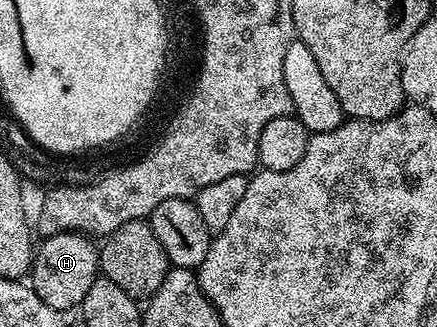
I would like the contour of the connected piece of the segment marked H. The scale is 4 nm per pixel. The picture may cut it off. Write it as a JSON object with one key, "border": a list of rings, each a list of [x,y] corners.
{"border":[[[56,233],[40,242],[33,259],[31,286],[47,306],[60,311],[76,310],[83,303],[91,283],[99,275],[99,249],[86,234]]]}

